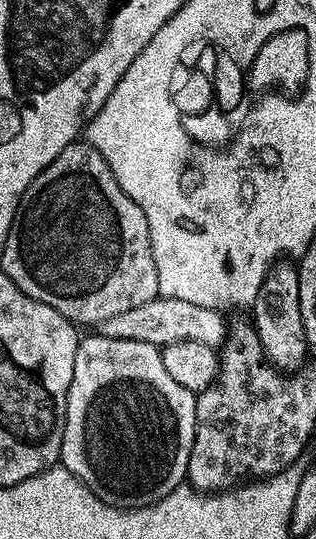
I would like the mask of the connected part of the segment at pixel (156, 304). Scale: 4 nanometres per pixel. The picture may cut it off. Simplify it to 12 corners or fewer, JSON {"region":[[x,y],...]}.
{"region":[[156,298],[99,324],[100,334],[163,348],[227,338],[226,316]]}

